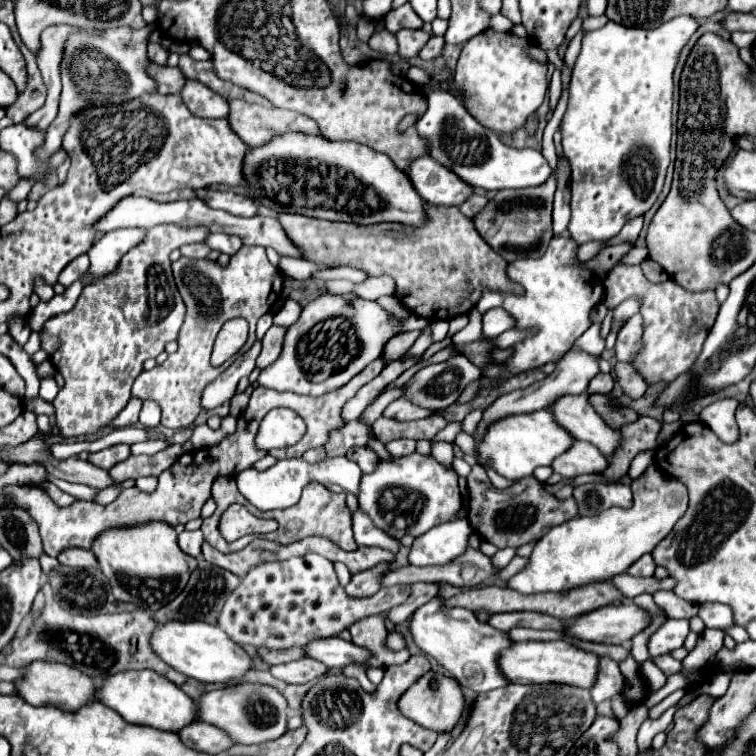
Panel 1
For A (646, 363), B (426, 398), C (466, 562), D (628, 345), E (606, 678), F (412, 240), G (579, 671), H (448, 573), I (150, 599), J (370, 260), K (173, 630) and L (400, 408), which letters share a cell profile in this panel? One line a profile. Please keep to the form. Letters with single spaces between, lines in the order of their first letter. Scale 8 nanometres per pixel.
A
B
C H
D
E
F J
G
I
K
L

